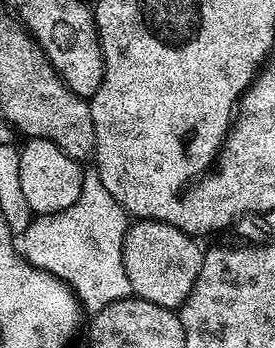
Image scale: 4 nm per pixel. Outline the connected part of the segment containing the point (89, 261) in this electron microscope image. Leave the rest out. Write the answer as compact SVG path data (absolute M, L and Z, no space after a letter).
M96 167L84 169L83 186L79 190L79 198L65 211L55 215L36 215L33 222L23 232L21 253L30 264L43 269L58 277L73 290L82 309L86 313L94 314L103 310L109 303L128 297L132 293L131 284L127 280L123 266L123 242L125 231L131 224L130 217L124 208L111 198L107 186L99 178Z

